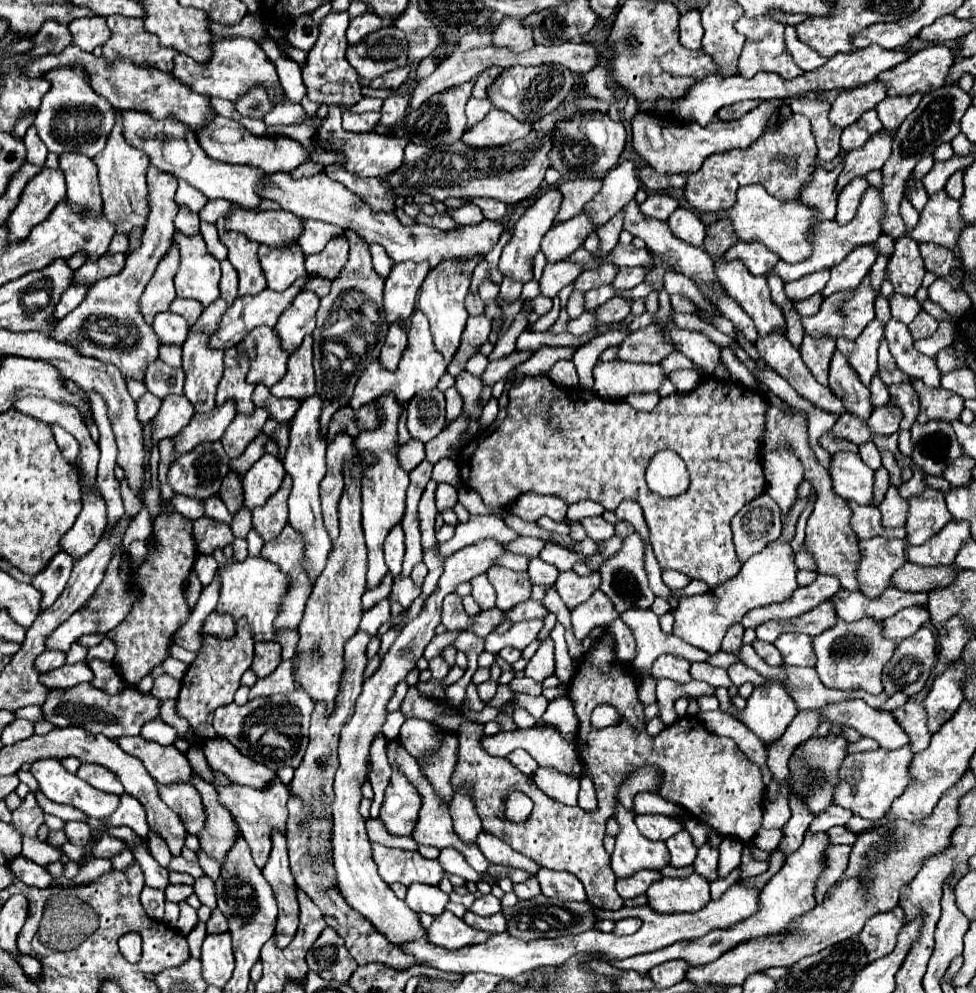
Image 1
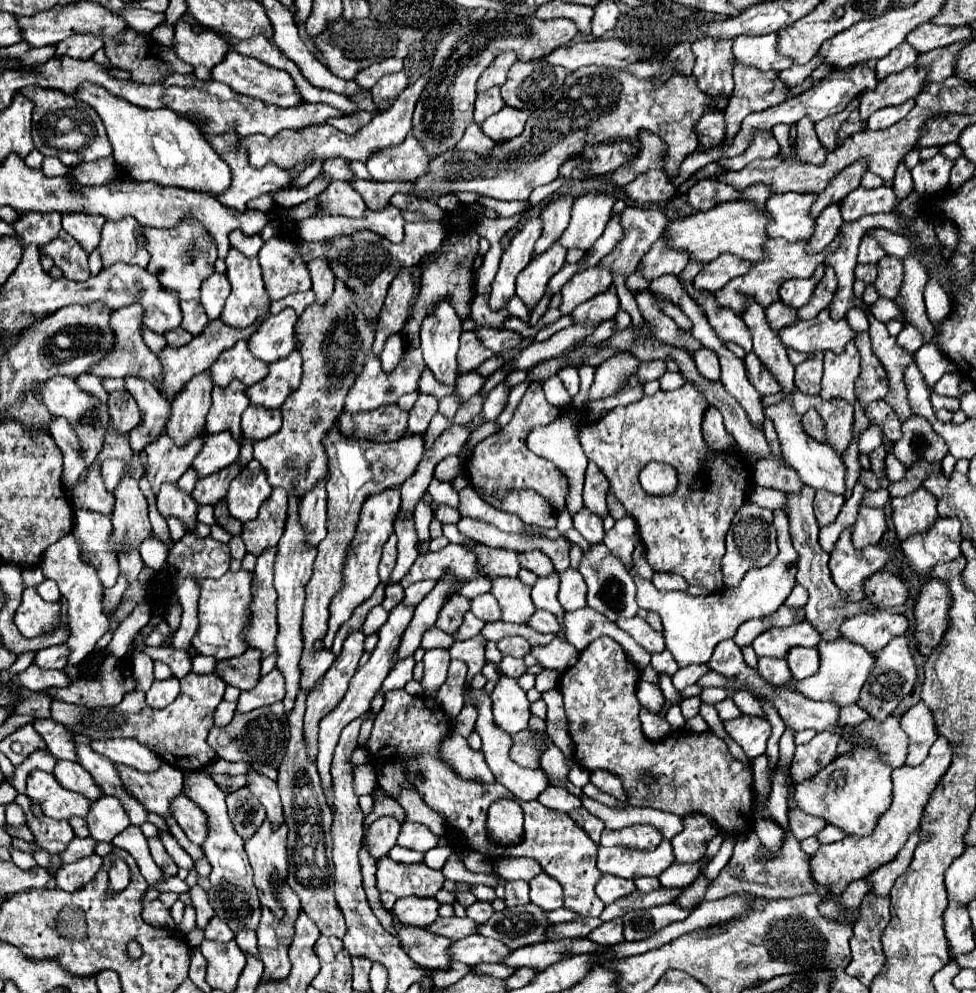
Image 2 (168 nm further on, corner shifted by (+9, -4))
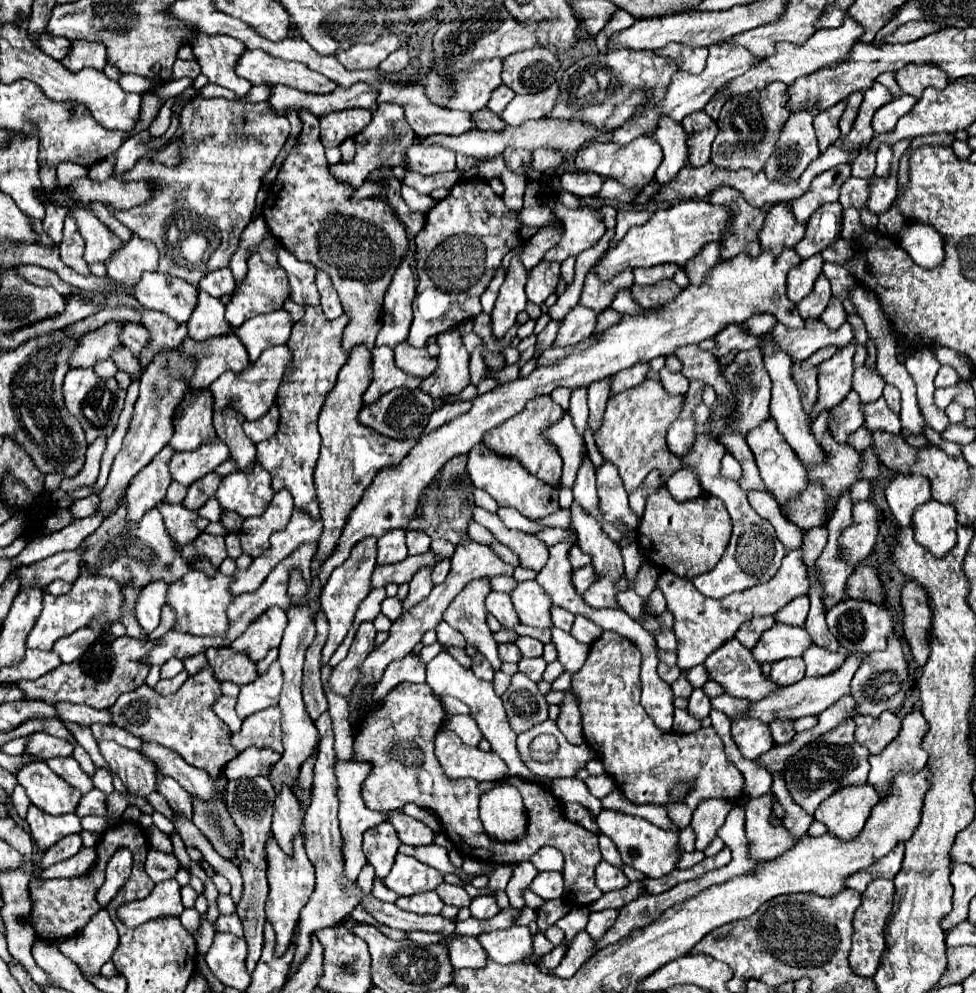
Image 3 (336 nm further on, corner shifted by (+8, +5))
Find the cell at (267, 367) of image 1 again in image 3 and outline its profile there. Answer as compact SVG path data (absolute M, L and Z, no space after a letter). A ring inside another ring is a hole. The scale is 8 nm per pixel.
M233 332L211 338L207 342L195 342L187 338L181 342L179 350L185 352L185 356L191 356L195 362L195 372L189 378L189 388L207 388L223 372L241 372L249 366L247 350Z

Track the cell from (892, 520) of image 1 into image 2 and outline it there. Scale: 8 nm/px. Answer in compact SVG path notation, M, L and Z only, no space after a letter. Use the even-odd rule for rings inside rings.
M860 507L858 513L858 527L852 527L852 541L856 549L864 549L868 545L878 545L884 531L886 531L886 515L882 509L874 507Z

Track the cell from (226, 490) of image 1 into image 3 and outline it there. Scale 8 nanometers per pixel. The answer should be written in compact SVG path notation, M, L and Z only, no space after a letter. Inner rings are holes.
M223 512L223 516L221 516L221 524L223 524L223 528L227 530L227 532L239 532L241 530L241 524L243 524L243 518L241 516L237 516L235 512Z

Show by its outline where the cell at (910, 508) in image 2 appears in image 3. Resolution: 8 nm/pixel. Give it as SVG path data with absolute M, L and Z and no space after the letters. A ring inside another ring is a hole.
M895 474L885 488L885 498L895 520L909 526L915 508L931 500L929 480L921 474Z

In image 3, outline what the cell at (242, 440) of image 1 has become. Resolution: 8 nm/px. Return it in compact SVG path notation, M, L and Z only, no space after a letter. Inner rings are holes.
M211 440L209 444L203 444L195 452L175 452L169 460L169 472L171 478L183 486L191 486L205 474L213 472L221 462L225 462L229 456L229 450L221 440Z

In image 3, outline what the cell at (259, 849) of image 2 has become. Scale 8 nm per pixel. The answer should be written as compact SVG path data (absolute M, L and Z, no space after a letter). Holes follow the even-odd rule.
M269 838L267 842L267 860L269 860L269 868L267 868L267 878L269 878L269 898L267 898L267 920L271 922L273 930L275 930L275 956L283 956L291 944L293 938L293 930L297 926L299 920L299 912L301 908L307 904L313 888L315 888L315 872L313 866L305 854L303 848L303 838L293 840L293 848L295 854L287 856L273 838Z

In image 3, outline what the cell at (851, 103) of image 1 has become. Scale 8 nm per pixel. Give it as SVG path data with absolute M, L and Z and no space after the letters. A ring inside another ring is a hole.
M843 100L841 104L837 104L835 108L827 108L817 112L815 116L815 132L817 132L817 140L819 140L819 150L825 152L831 144L835 144L841 136L839 132L839 118L845 110L847 100Z

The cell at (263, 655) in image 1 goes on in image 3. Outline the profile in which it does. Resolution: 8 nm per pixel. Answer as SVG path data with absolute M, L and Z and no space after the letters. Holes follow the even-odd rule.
M209 648L205 654L219 682L229 680L237 686L243 686L257 678L255 664L241 652L235 652L231 648Z

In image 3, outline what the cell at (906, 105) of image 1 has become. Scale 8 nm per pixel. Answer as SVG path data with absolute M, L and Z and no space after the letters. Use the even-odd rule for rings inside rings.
M901 96L897 100L891 100L889 104L881 106L875 116L873 116L873 130L875 130L875 136L879 134L885 134L885 132L893 132L893 126L897 124L897 120L901 116L905 116L905 112L909 112L913 106L915 106L915 98L913 96Z

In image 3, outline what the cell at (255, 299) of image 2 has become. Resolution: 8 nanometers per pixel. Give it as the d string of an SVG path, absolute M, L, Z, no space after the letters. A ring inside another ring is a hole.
M253 254L247 264L249 264L249 274L247 274L245 282L241 284L239 292L227 304L227 312L225 312L225 318L233 328L241 326L245 320L249 320L257 314L269 314L269 312L281 310L285 300L291 296L291 286L287 280L287 272L283 268L267 266L259 254Z

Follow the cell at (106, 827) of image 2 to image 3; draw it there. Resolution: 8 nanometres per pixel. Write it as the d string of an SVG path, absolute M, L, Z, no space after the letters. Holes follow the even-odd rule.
M93 788L87 794L83 794L81 796L81 802L79 802L77 810L75 810L75 814L79 818L91 816L91 814L95 814L95 816L107 816L107 810L105 810L105 794L99 792L97 788Z

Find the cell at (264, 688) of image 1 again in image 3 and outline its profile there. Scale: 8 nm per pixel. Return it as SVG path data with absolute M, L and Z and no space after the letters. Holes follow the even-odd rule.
M273 662L269 666L269 670L259 676L255 682L241 686L239 696L237 696L237 714L241 720L245 720L247 716L261 712L269 706L277 706L277 696L281 692L281 684L283 684L283 676L281 676L281 668L279 662Z

